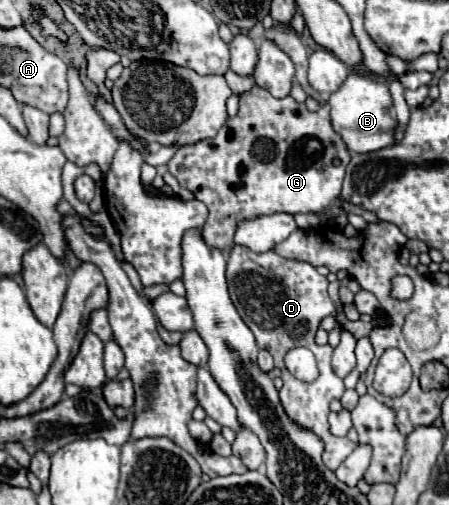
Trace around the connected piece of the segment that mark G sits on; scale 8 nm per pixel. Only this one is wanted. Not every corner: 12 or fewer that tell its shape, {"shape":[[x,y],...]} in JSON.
{"shape":[[255,84],[167,166],[241,220],[337,204],[349,160],[327,116]]}

